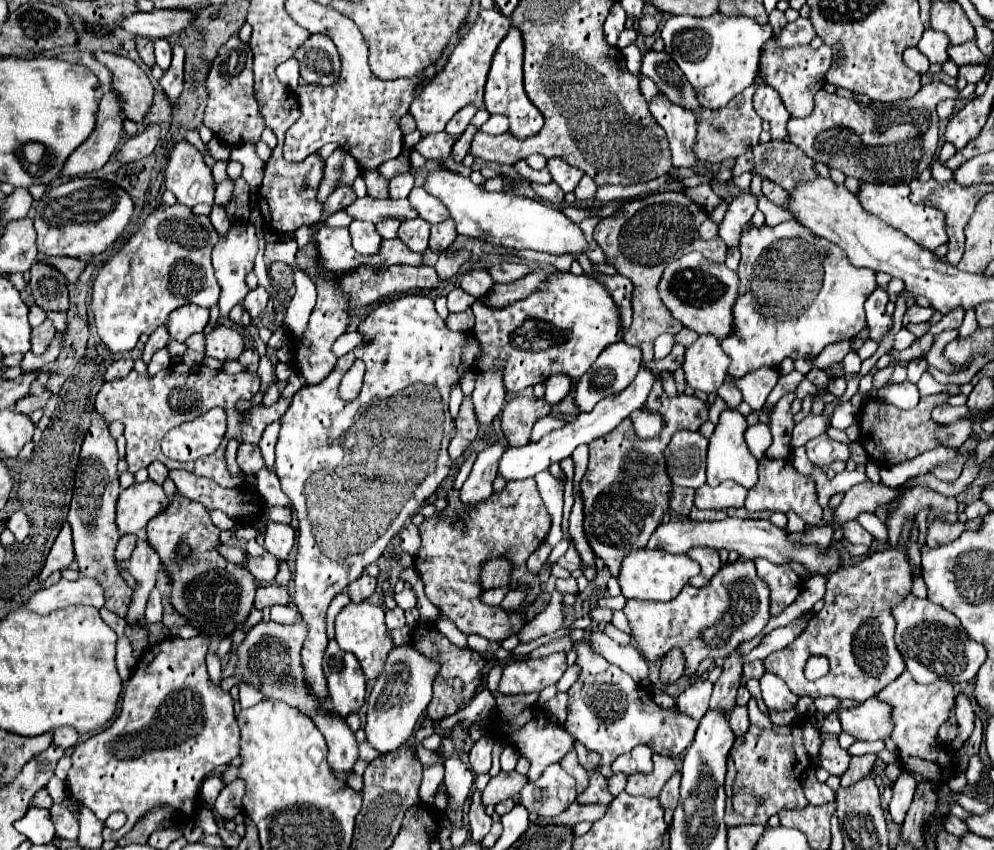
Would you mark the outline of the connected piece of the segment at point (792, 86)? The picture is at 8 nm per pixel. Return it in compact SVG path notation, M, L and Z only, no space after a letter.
M770 38L764 44L762 58L760 58L760 70L764 76L764 82L770 84L782 98L786 110L796 118L806 118L814 110L814 94L824 86L826 70L830 68L832 52L826 46L820 46L818 50L812 50L810 46L798 46L780 50L774 44L774 38Z

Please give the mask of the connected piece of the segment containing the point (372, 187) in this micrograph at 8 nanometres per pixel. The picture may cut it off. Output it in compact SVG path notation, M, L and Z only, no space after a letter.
M370 172L370 176L366 178L366 188L370 196L388 196L388 182L382 180L380 172Z

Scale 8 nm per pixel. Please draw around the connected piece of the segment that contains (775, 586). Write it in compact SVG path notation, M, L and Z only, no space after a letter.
M756 560L756 570L758 570L758 576L762 576L762 580L768 582L770 592L772 592L770 594L770 614L778 616L788 604L796 600L796 596L802 590L802 580L792 570L792 566L788 572L786 566L770 564L768 560Z

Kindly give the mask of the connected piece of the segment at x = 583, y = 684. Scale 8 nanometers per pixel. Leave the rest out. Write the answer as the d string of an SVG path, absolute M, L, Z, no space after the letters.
M588 640L584 642L578 642L574 646L574 650L578 652L578 664L582 668L580 672L580 678L572 684L572 688L568 690L568 696L570 696L570 702L568 702L568 720L564 724L564 728L574 736L578 738L590 752L596 752L600 754L600 764L598 764L598 772L606 778L612 776L612 762L620 756L620 754L626 754L630 752L632 748L640 746L640 744L646 744L650 746L656 754L662 754L662 756L670 756L670 758L678 758L694 740L694 732L696 732L696 726L698 722L696 720L690 720L688 716L682 716L680 712L676 710L662 710L658 704L654 704L650 692L644 688L644 686L638 686L626 672L622 672L620 668L608 664L602 656L594 654Z

